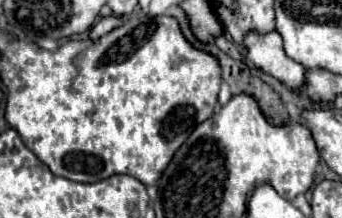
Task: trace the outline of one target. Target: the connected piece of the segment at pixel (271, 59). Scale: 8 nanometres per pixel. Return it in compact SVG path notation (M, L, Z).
M258 31L246 33L244 55L254 67L272 75L290 91L300 91L300 87L306 81L306 67L296 63L284 53L282 37L276 31L270 31L264 35Z

